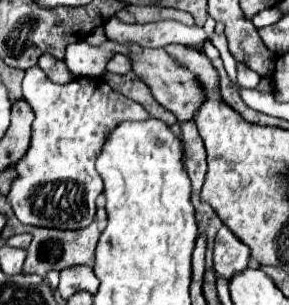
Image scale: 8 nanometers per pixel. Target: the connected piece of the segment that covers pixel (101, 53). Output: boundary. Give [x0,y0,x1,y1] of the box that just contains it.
[65,41,127,77]

